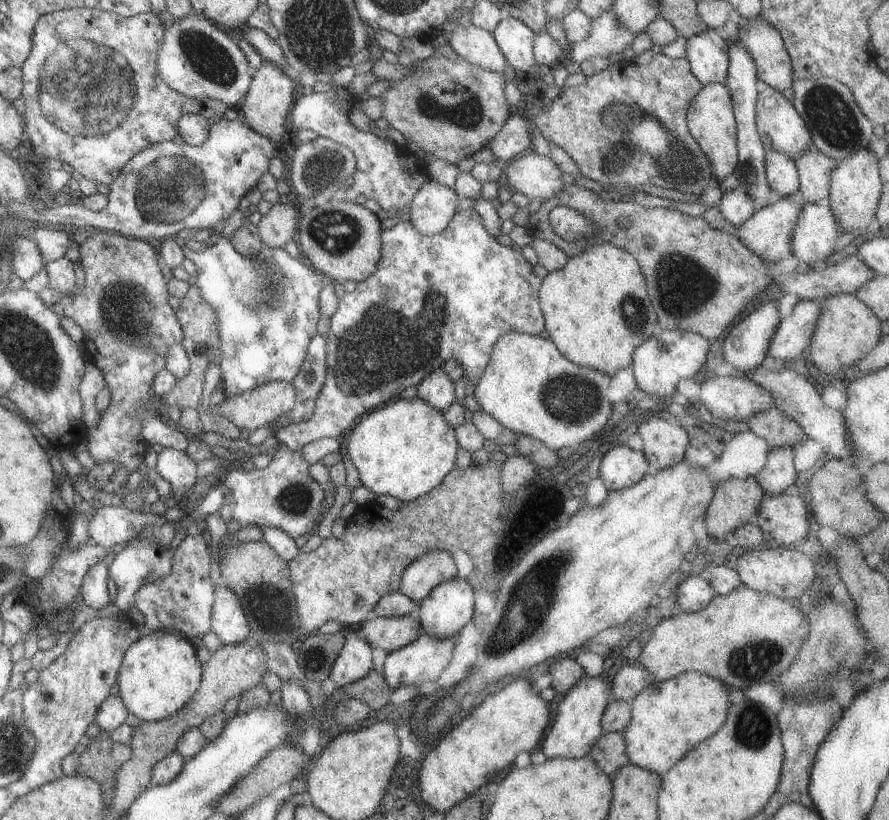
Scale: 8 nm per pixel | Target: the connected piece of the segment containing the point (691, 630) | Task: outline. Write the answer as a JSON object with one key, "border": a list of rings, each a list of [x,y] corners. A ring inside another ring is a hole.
{"border":[[[741,584],[730,593],[715,595],[703,608],[692,613],[666,615],[651,629],[649,641],[641,647],[637,661],[617,670],[610,683],[609,698],[630,703],[646,686],[674,677],[683,671],[697,671],[720,680],[728,689],[744,689],[755,683],[772,682],[794,659],[807,632],[806,603],[777,598]]]}

